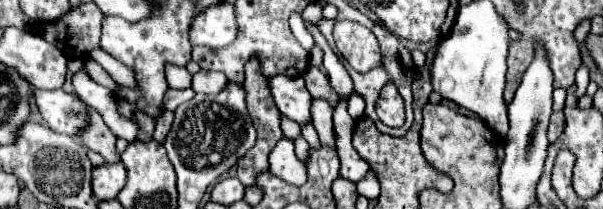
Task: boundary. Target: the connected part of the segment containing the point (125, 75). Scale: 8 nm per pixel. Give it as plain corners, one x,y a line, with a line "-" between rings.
94,48
90,52
89,57
99,63
119,85
130,89
136,89
138,87
134,73
101,48

